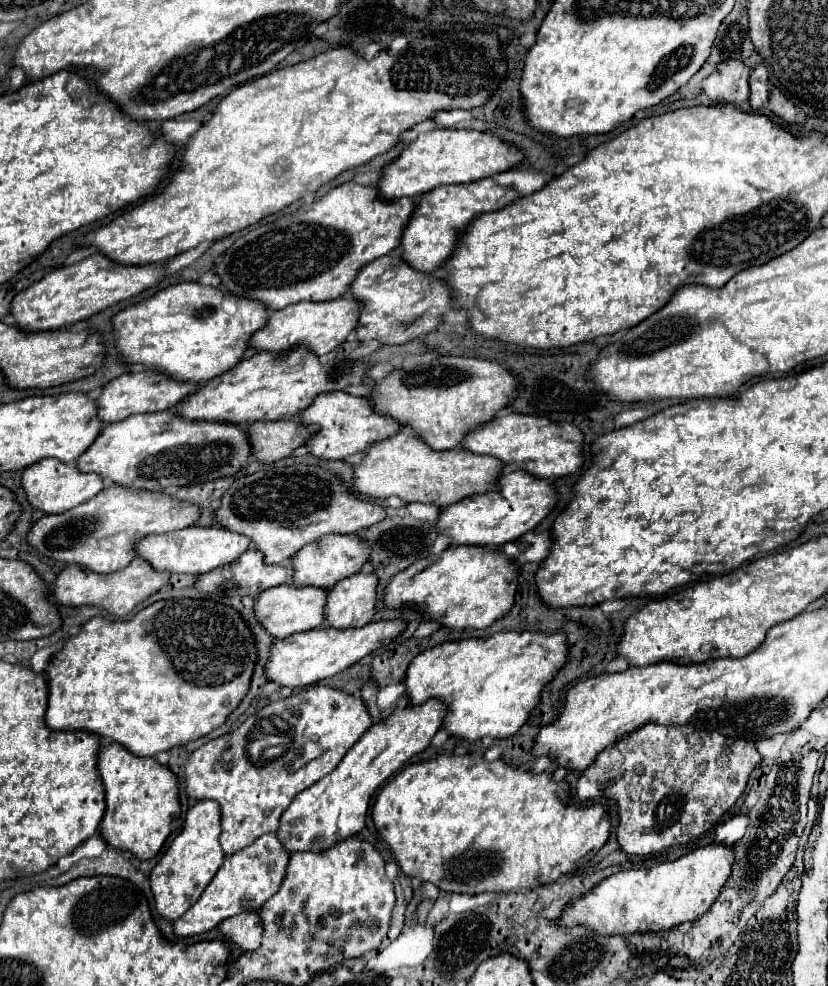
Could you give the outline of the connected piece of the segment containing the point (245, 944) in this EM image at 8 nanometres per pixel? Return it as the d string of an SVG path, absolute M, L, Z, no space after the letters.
M239 913L219 925L221 933L237 943L243 951L255 951L261 943L263 923L259 913Z

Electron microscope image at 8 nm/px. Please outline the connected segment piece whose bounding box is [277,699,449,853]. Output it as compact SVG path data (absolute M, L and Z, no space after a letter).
M429 699L421 705L407 705L395 709L385 721L373 725L351 751L341 759L339 767L313 783L303 795L289 805L281 815L277 837L289 853L295 851L325 851L339 839L357 835L365 827L371 795L395 775L413 755L425 751L431 745L433 735L443 727L449 707L441 699Z

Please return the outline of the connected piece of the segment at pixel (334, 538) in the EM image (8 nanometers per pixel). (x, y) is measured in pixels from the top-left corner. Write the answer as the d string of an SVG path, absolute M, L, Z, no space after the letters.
M323 535L323 539L303 547L291 565L295 569L293 585L315 585L323 589L331 589L341 579L359 573L361 567L367 563L367 543L359 539L359 535Z

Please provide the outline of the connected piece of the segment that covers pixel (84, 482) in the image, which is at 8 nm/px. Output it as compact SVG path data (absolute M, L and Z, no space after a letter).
M41 459L39 463L31 465L23 473L23 489L27 493L29 503L43 513L65 513L79 503L95 497L105 487L103 477L95 473L83 473L77 469L75 463L61 463L59 459Z

